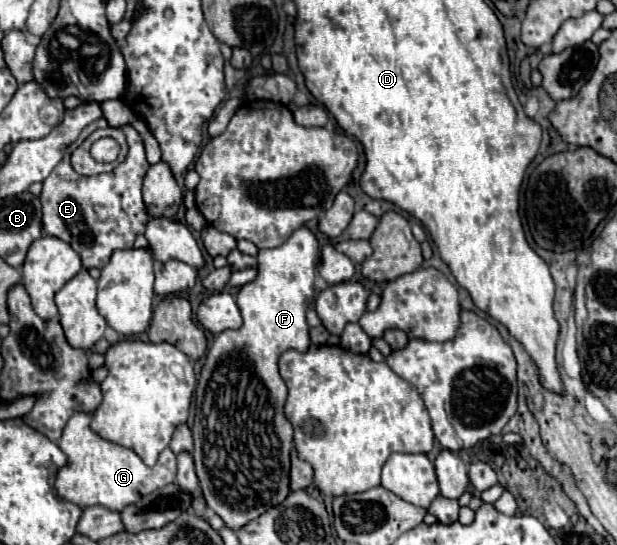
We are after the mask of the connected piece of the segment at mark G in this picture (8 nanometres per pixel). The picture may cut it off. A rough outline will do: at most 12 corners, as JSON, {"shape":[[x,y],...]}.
{"shape":[[75,412],[59,448],[63,500],[121,512],[171,484],[175,454],[153,468]]}

